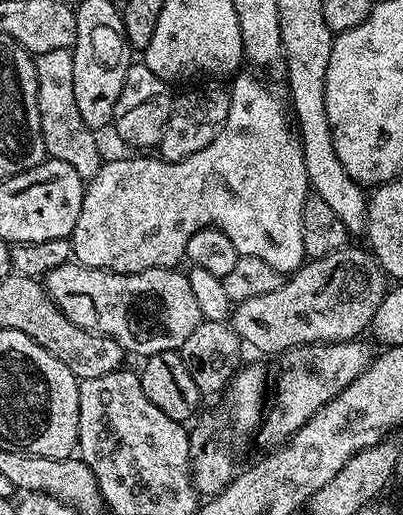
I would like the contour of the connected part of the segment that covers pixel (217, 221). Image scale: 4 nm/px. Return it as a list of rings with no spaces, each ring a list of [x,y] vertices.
[[[237,74],[231,80],[229,115],[204,149],[176,162],[161,157],[101,162],[100,172],[87,180],[82,213],[78,213],[78,225],[74,225],[70,236],[75,262],[118,273],[176,267],[179,259],[186,256],[190,237],[207,227],[216,227],[234,241],[234,249],[239,255],[262,257],[266,265],[274,265],[281,273],[291,273],[304,266],[302,209],[310,194],[310,184],[302,145],[290,122],[285,100],[280,100],[254,76],[244,74]]]

